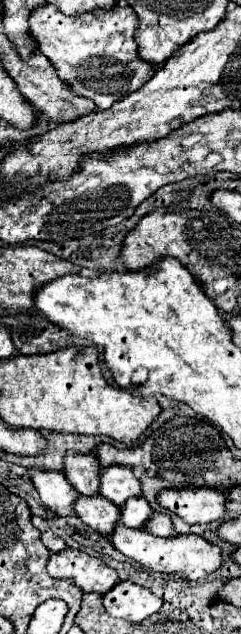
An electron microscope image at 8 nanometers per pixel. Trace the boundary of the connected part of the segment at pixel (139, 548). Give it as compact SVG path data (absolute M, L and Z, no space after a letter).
M118 523L114 527L114 533L110 535L110 543L116 551L120 551L122 555L142 563L146 569L160 571L160 573L172 573L174 571L174 575L176 575L176 571L182 571L186 579L194 579L194 581L204 581L204 577L218 571L222 565L220 547L212 545L206 539L196 537L196 535L154 537L152 533L146 533L144 529L130 529L130 527Z

